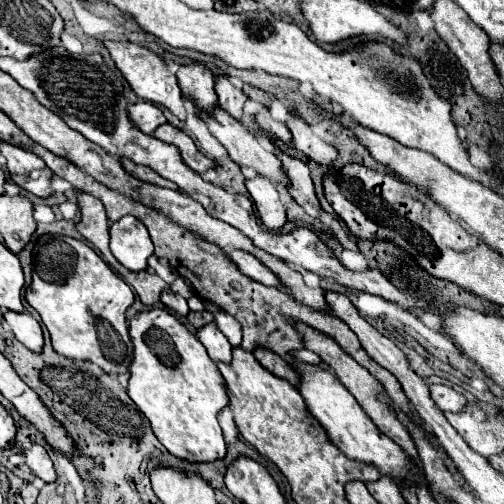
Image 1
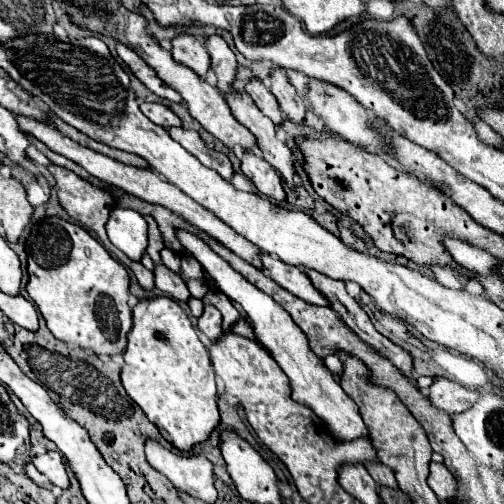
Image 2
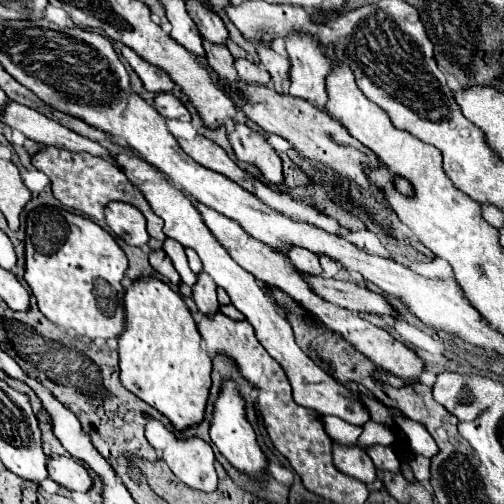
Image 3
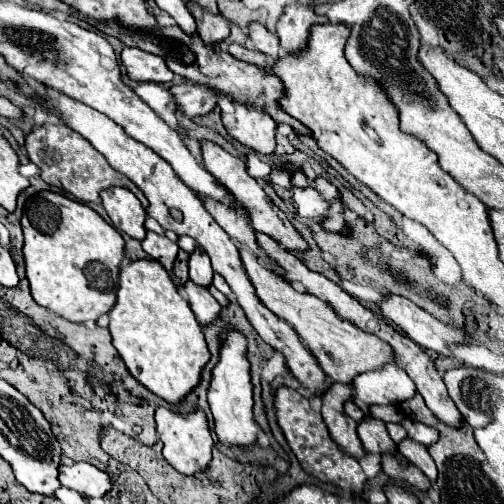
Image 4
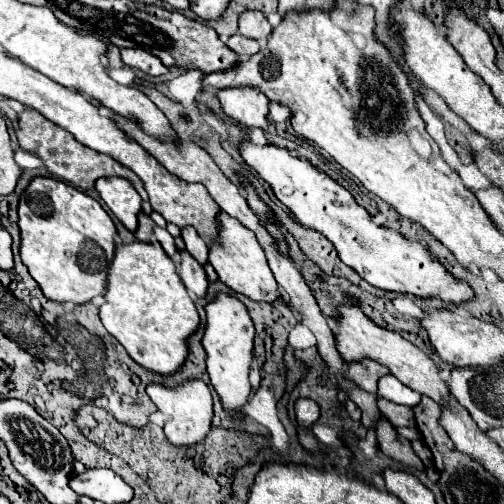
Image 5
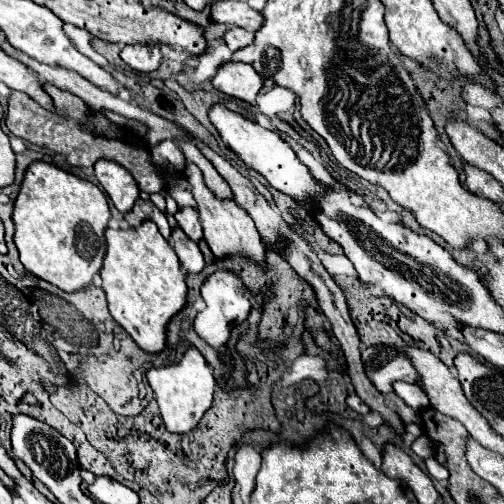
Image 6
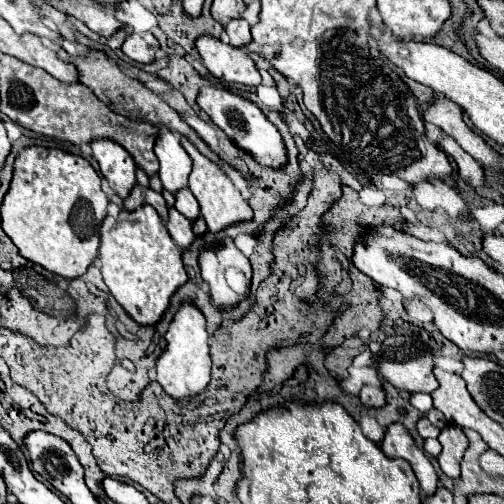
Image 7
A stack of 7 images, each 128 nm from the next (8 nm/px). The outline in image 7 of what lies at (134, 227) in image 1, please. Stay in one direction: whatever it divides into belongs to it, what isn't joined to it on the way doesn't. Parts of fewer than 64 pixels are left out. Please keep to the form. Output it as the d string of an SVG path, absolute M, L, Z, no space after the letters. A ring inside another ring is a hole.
M94 140L92 152L110 188L114 188L120 198L126 198L130 190L136 186L134 160L128 156L128 152L124 152L124 148L120 148L112 140Z

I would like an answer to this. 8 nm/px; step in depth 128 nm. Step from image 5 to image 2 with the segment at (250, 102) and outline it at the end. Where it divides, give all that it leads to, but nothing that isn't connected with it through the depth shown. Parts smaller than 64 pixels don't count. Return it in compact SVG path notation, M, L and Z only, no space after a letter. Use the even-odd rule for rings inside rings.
M244 152L242 158L242 174L256 186L256 190L276 204L282 204L286 200L284 186L280 184L280 176L272 170L272 166L258 154Z

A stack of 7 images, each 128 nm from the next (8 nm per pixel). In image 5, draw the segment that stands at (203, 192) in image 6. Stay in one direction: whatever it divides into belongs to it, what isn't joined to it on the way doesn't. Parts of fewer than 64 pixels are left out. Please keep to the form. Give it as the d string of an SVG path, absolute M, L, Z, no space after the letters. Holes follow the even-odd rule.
M220 212L220 222L222 222L220 244L210 246L210 264L214 266L218 280L222 284L226 284L230 288L230 292L242 294L254 302L270 302L272 304L276 300L282 300L280 288L268 268L266 256L264 256L262 248L256 244L256 238L252 236L252 232L240 228L240 224L236 224L236 220L224 216L224 212Z

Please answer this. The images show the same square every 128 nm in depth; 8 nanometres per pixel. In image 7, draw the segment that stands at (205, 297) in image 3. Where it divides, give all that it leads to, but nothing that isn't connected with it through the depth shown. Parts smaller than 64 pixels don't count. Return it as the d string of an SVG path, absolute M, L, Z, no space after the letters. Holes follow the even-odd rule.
M188 188L184 192L180 192L180 196L176 196L176 210L180 214L184 214L190 222L194 222L200 216L200 208L196 198L192 196L192 192L188 192Z

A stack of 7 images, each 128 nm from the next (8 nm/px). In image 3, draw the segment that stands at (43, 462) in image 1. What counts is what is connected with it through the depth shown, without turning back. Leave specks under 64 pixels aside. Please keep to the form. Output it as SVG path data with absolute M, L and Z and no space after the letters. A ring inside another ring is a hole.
M70 456L50 458L46 462L46 470L54 482L58 482L60 486L64 486L68 490L86 492L92 486L90 472Z

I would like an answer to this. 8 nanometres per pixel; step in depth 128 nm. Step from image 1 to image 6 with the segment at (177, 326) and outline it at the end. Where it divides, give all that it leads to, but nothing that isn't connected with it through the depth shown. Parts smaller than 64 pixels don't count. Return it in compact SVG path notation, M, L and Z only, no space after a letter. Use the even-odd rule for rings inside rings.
M144 222L138 230L106 230L106 258L100 270L108 312L128 332L136 346L148 354L166 350L166 328L186 306L188 286L172 246L162 238L156 224Z

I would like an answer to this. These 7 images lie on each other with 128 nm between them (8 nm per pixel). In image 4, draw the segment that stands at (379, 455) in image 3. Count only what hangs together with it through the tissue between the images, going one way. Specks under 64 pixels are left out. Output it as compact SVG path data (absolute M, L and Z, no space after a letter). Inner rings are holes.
M374 418L362 420L358 424L358 436L360 436L366 452L380 454L380 456L396 452L396 444L390 440L388 432L384 432L382 420L374 420Z

